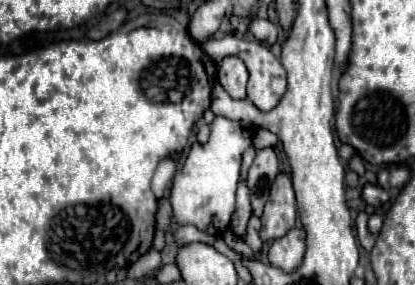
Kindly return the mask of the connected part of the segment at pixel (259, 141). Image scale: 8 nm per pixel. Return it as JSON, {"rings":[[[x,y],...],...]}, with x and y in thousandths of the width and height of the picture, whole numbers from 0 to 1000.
{"rings":[[[627,449],[627,456],[612,463],[607,498],[612,498],[617,526],[627,526],[627,519],[641,519],[641,512],[660,512],[670,498],[670,477],[655,470],[655,463],[646,463],[646,456],[636,456],[636,449]]]}

